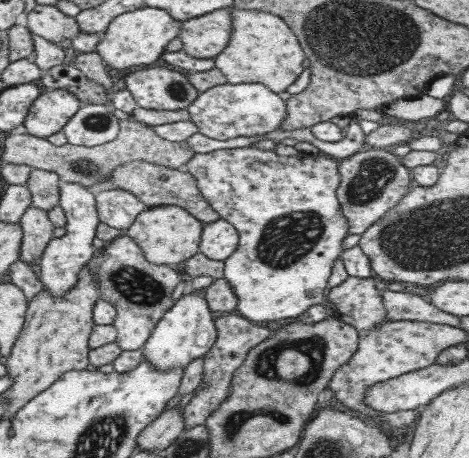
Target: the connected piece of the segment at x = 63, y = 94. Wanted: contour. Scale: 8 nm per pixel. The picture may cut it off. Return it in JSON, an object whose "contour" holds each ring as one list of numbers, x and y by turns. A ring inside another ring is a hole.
{"contour":[[68,90,42,91,29,106,20,131,45,139,60,131,81,105,78,97]]}

